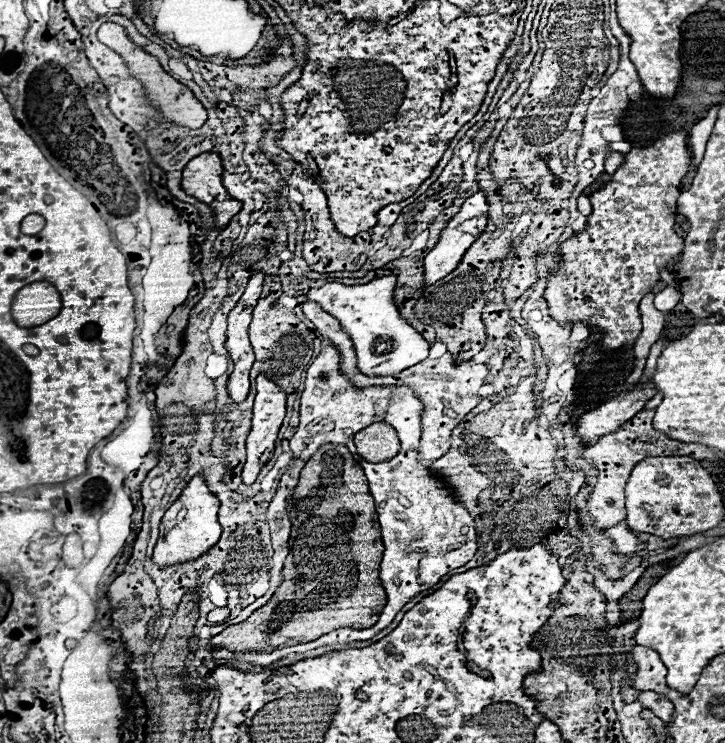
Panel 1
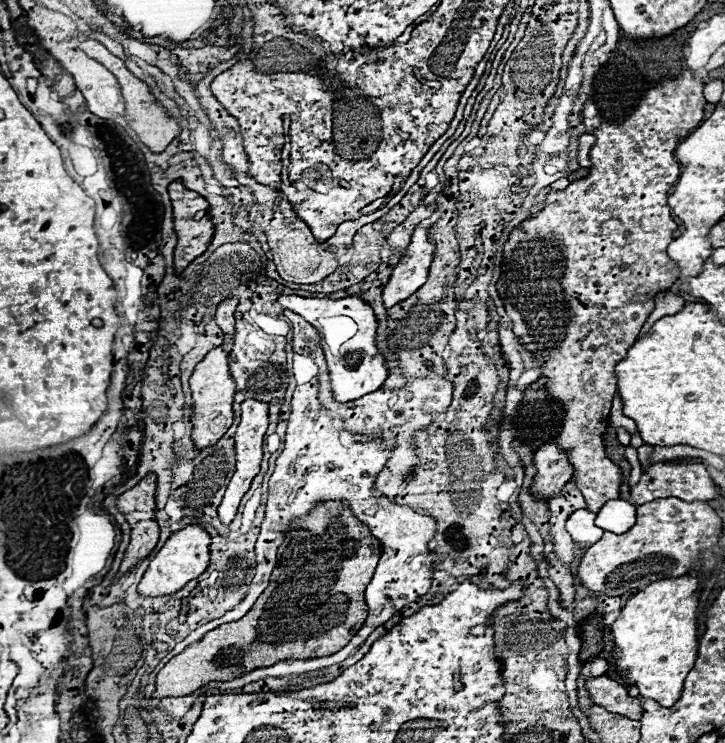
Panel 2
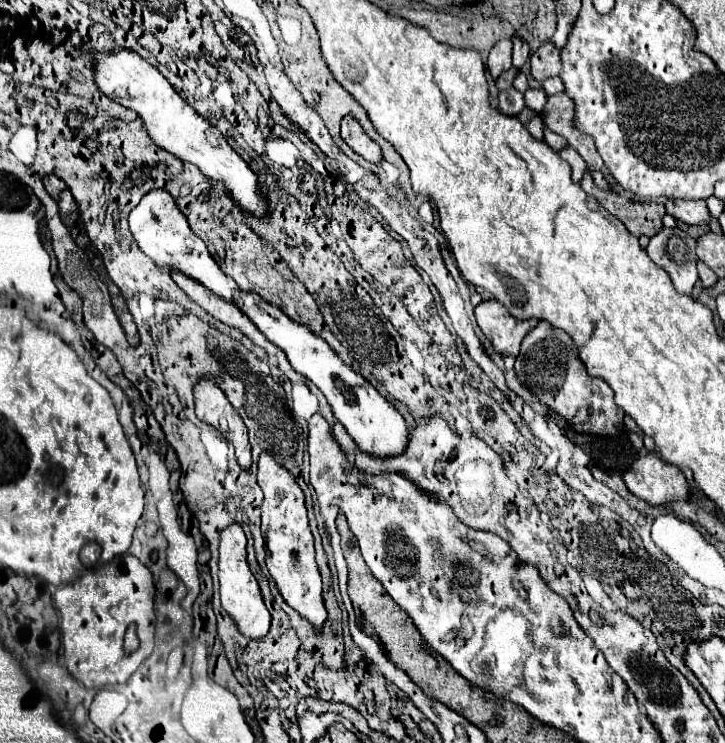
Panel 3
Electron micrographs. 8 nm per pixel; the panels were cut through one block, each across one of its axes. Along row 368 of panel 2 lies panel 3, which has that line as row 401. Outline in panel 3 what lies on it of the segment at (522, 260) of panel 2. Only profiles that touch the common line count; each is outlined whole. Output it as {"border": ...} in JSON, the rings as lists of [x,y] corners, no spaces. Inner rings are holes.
{"border":[[[544,320],[538,322],[538,326],[522,340],[522,348],[516,358],[516,374],[520,382],[540,398],[540,402],[564,416],[574,430],[604,436],[618,434],[616,426],[622,422],[624,412],[616,406],[612,388],[602,378],[586,374],[586,366],[580,360],[572,338],[564,330],[552,328]]]}

